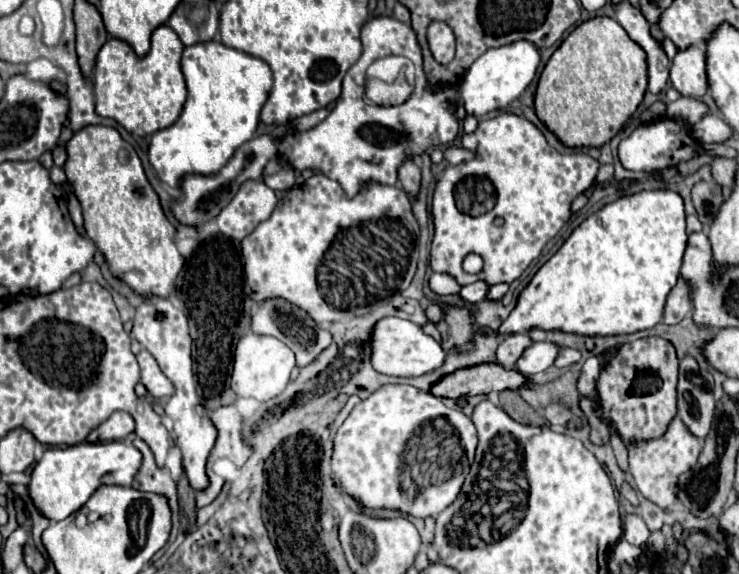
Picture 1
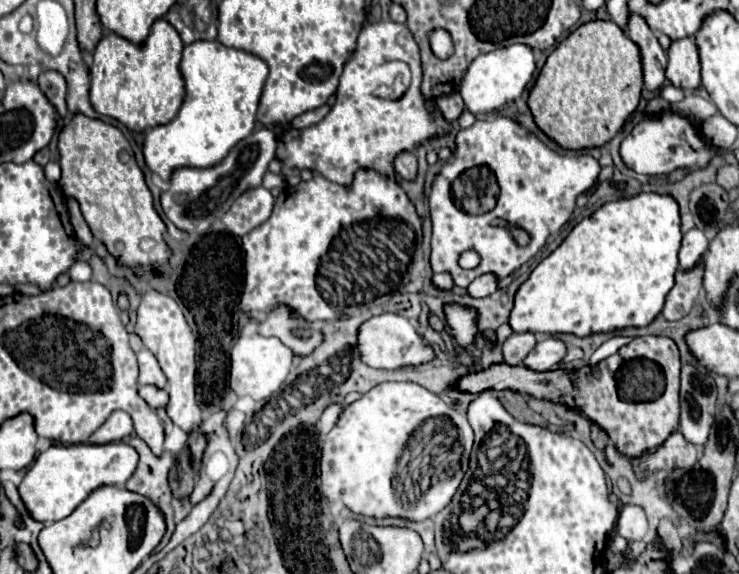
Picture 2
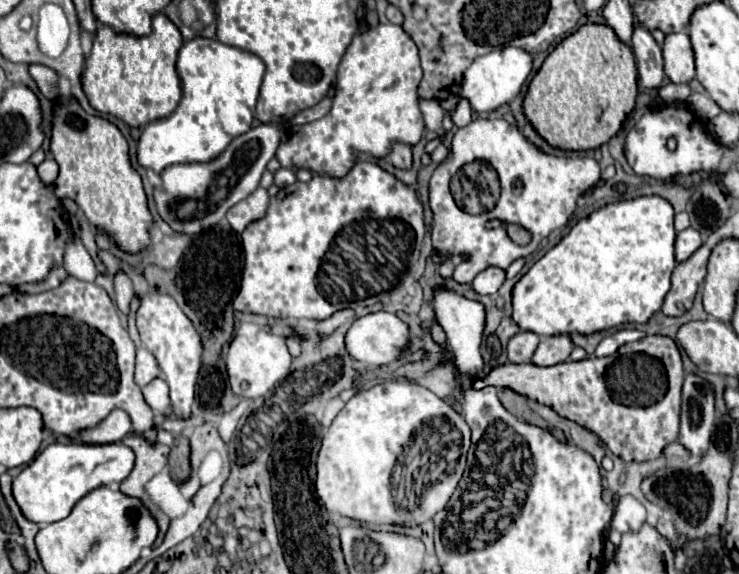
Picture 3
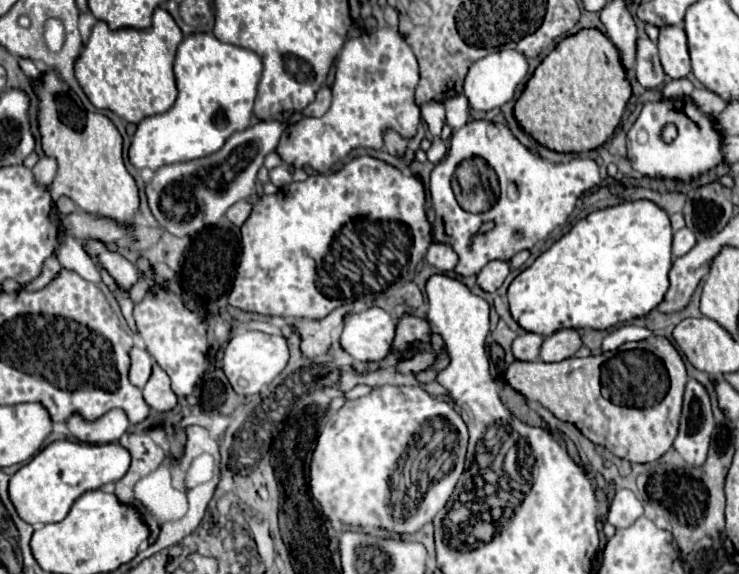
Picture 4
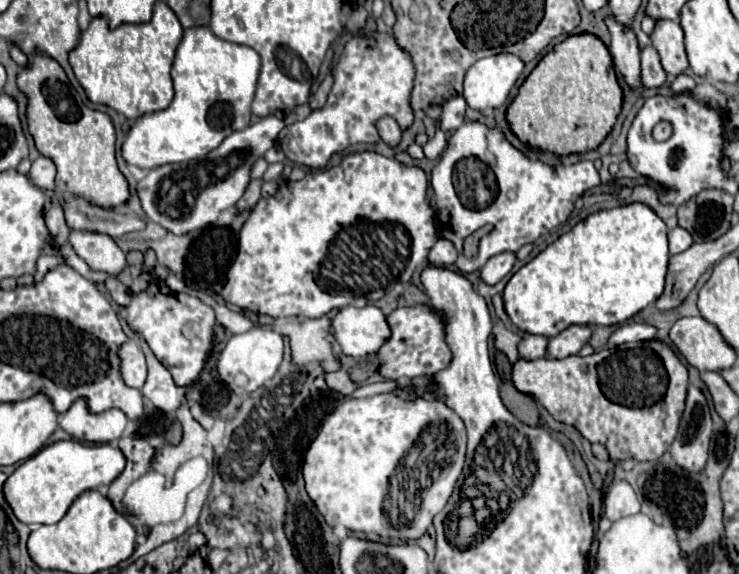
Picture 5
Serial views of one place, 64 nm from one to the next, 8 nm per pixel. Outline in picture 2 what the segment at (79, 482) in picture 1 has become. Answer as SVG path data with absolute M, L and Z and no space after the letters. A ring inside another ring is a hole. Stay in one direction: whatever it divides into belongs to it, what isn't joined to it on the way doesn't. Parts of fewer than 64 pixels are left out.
M128 442L110 444L52 444L44 450L22 476L18 494L30 516L42 524L58 522L74 512L86 496L106 484L124 486L134 474L138 452Z

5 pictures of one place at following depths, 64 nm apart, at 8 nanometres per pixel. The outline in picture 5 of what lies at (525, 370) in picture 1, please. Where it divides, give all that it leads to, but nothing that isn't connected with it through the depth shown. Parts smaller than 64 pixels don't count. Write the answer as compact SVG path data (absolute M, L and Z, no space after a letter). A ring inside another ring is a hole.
M574 324L574 326L566 328L564 332L560 332L558 336L550 338L548 356L550 356L550 358L566 358L566 356L578 354L580 348L582 348L584 344L588 344L590 336L592 336L592 328L590 328L590 326Z

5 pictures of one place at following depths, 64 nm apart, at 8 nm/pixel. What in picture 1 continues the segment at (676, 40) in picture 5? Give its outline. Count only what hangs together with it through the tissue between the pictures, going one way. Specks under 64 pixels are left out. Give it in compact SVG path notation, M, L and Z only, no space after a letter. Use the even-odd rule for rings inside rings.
M702 44L676 52L670 64L670 82L682 96L700 98L706 94L706 50Z

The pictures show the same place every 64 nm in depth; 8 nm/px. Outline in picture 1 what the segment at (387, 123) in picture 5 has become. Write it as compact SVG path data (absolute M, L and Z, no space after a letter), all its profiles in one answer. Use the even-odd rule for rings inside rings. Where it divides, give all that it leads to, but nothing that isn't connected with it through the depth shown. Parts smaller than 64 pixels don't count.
M406 160L398 168L398 186L408 192L410 196L416 196L418 186L420 186L420 168L416 166L414 160Z

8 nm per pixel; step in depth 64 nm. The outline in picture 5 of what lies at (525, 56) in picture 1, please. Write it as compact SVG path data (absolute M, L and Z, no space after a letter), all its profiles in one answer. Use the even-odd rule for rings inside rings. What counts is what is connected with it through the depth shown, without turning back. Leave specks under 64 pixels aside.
M496 54L472 64L464 76L464 100L474 110L500 108L510 88L524 70L524 62L514 54Z

